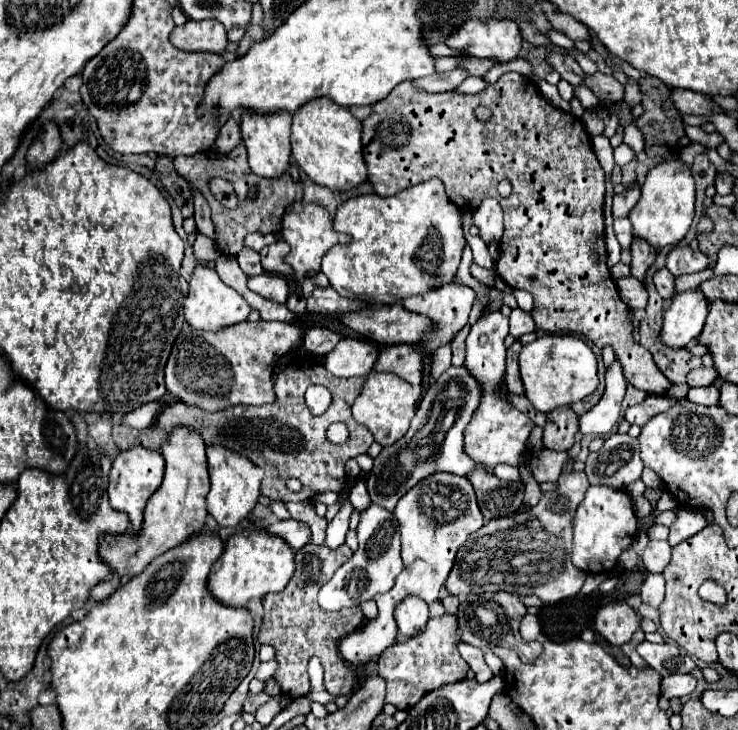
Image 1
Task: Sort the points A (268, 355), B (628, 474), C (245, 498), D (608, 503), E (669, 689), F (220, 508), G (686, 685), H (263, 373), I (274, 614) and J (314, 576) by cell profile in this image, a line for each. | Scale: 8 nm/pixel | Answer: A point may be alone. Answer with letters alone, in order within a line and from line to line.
A H
B
C F
D
E G
I J

